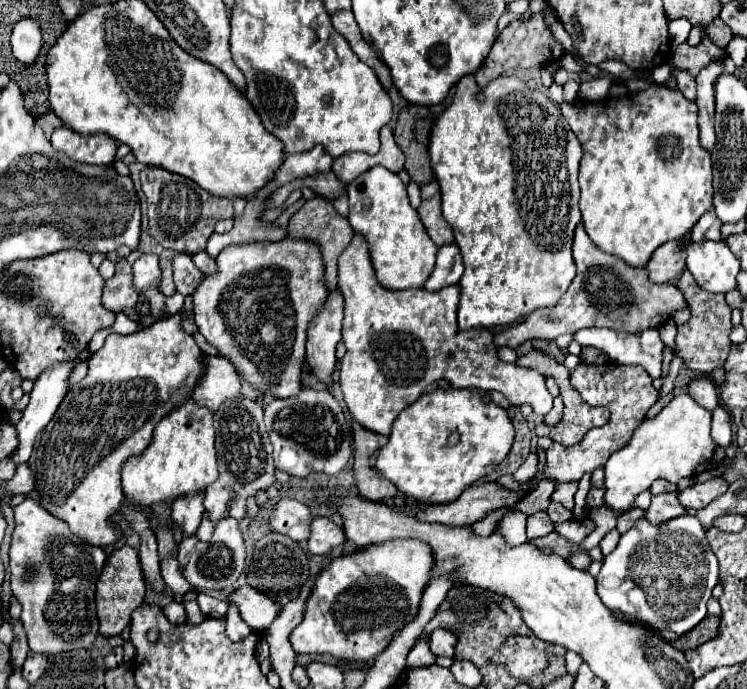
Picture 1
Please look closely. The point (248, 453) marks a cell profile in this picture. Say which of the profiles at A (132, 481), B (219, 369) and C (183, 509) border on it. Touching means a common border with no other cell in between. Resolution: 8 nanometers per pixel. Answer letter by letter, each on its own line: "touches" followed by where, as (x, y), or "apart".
A: touches (215, 453)
B: touches (225, 400)
C: touches (203, 501)

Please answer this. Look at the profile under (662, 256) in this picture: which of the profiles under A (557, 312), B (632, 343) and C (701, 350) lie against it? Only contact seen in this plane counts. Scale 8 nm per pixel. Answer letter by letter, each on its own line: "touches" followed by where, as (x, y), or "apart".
A: touches (654, 281)
B: apart
C: touches (680, 275)

